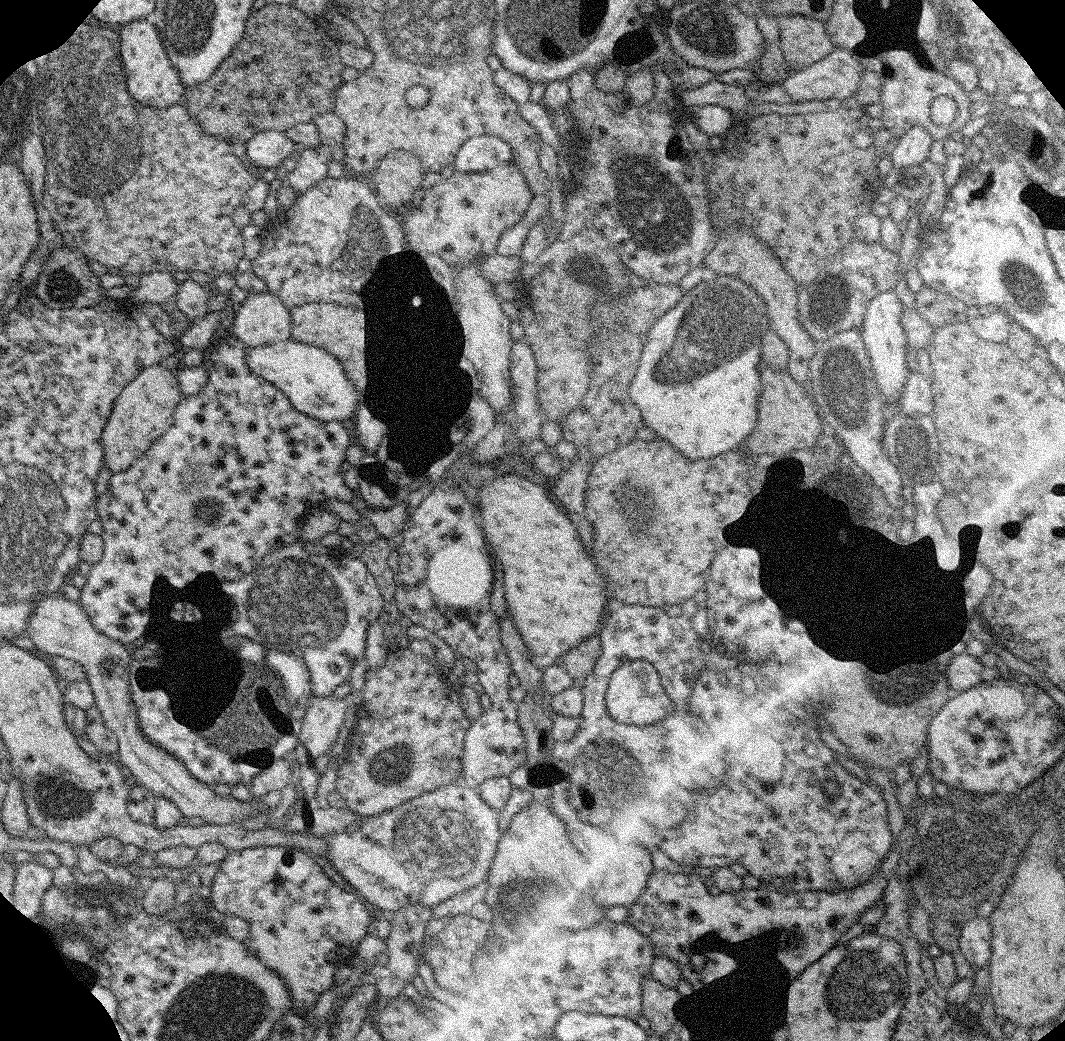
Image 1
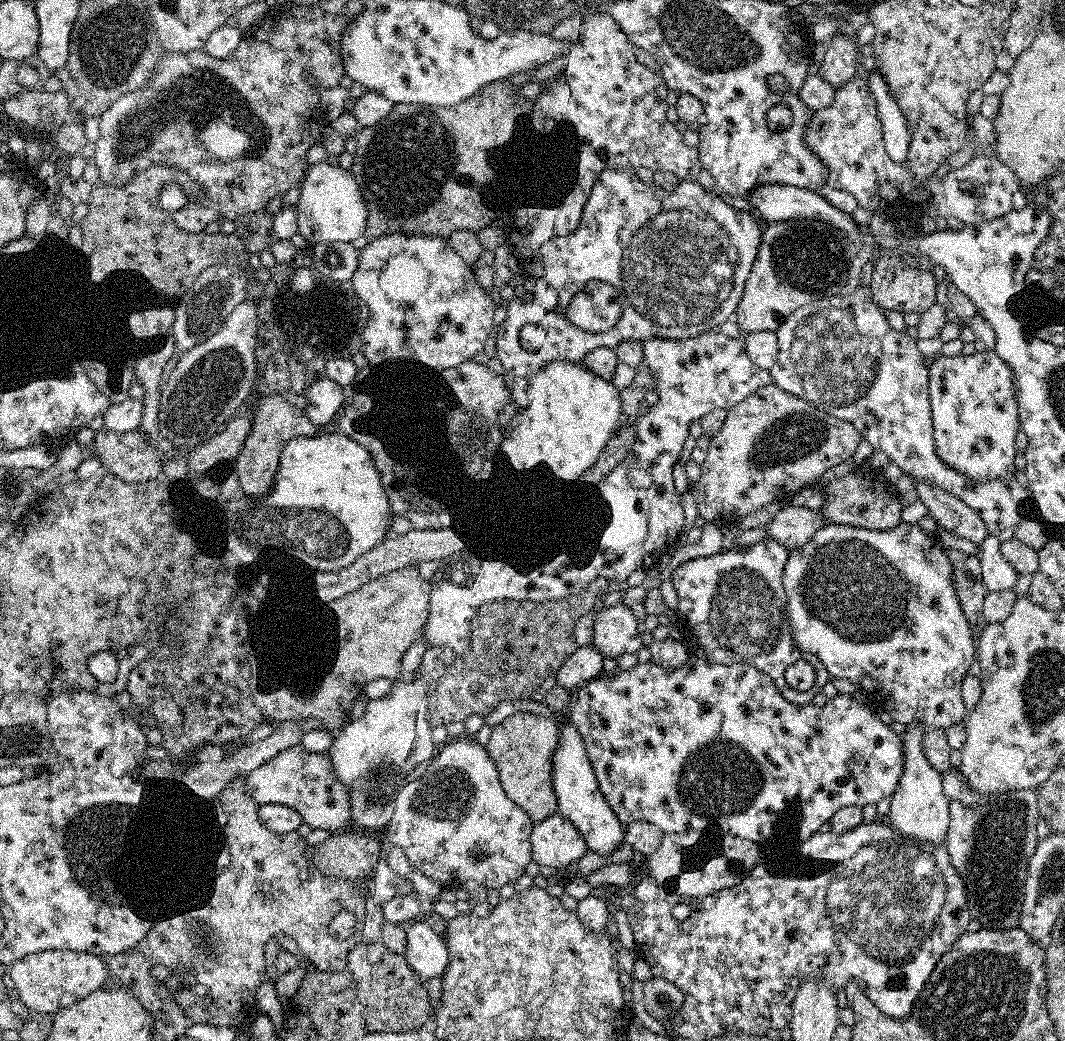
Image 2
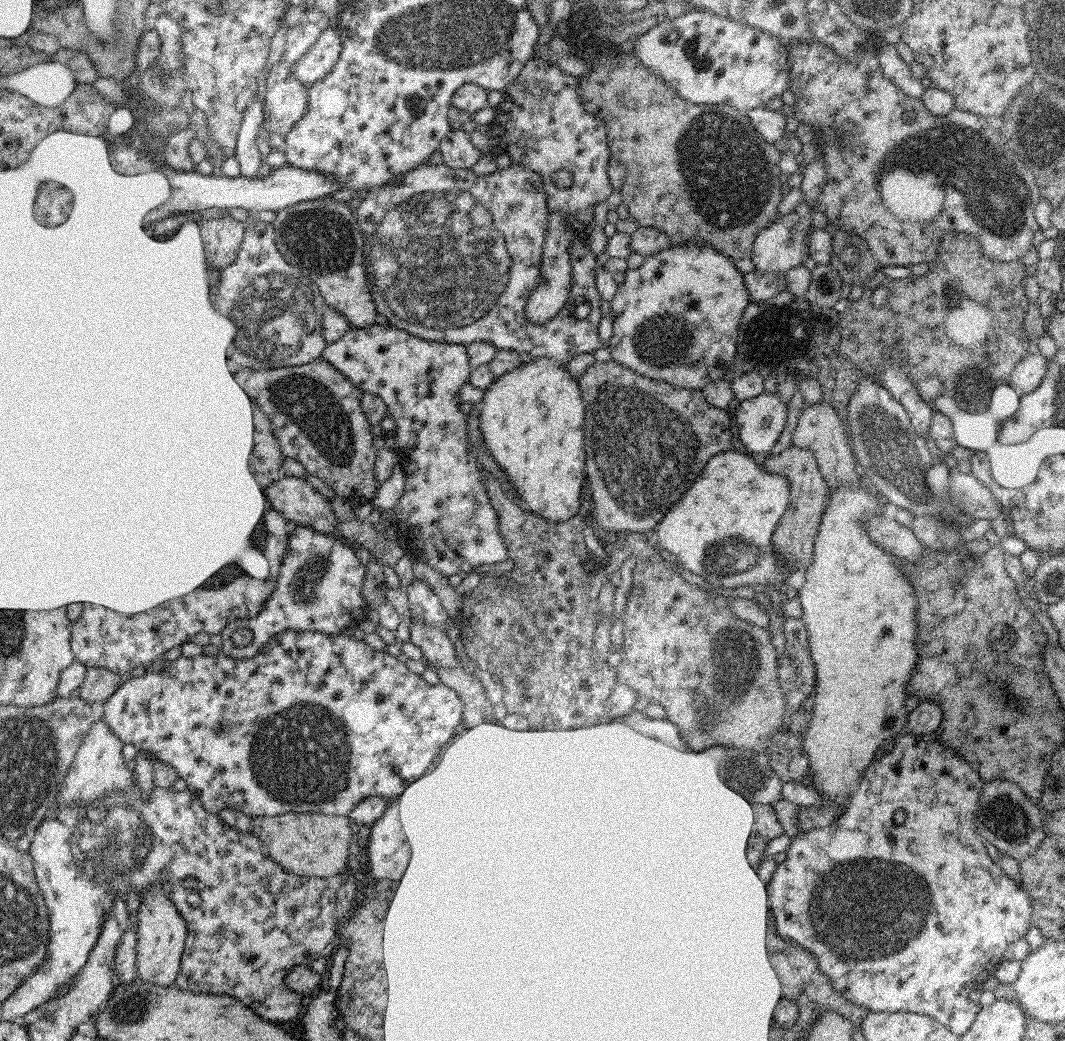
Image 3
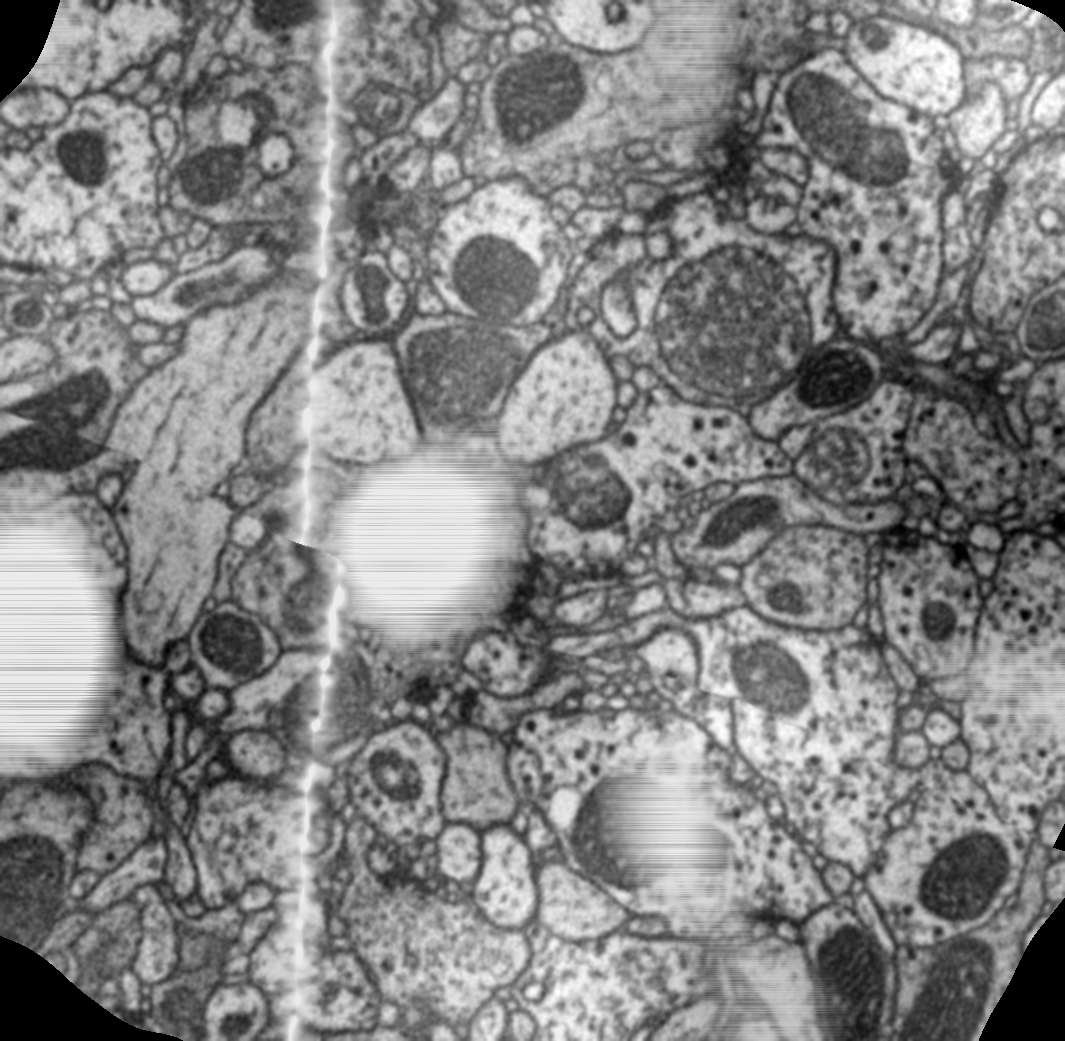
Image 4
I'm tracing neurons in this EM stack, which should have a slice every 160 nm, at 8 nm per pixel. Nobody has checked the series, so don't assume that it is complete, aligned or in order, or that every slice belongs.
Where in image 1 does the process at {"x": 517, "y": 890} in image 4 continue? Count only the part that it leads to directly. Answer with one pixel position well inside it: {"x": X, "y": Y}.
{"x": 314, "y": 384}

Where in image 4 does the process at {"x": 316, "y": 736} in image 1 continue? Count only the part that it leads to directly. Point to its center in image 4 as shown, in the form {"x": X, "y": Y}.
{"x": 692, "y": 599}

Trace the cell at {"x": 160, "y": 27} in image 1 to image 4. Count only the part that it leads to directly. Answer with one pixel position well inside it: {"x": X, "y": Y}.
{"x": 234, "y": 1016}

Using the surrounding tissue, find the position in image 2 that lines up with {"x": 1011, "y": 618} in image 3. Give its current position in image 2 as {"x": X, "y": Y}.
{"x": 39, "y": 540}

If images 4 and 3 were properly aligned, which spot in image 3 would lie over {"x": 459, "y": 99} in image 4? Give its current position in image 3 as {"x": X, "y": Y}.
{"x": 789, "y": 205}

